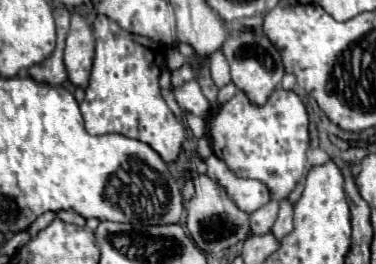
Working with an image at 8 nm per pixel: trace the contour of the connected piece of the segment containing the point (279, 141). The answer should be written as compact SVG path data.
M276 88L266 104L256 106L248 96L238 90L228 102L218 106L216 114L210 112L206 136L210 138L212 152L226 162L238 178L256 178L264 182L276 200L286 198L306 168L306 150L310 146L308 112L300 96L292 90Z

